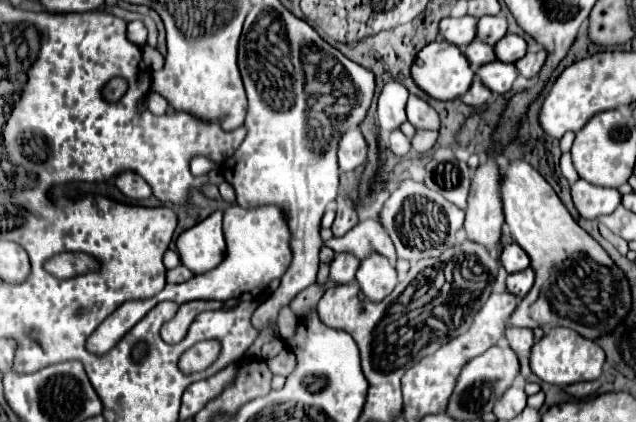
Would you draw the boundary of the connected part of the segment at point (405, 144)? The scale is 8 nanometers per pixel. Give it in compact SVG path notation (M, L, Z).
M395 130L389 136L388 148L395 156L403 158L403 156L407 156L411 152L411 142L409 142L409 138L401 130Z

